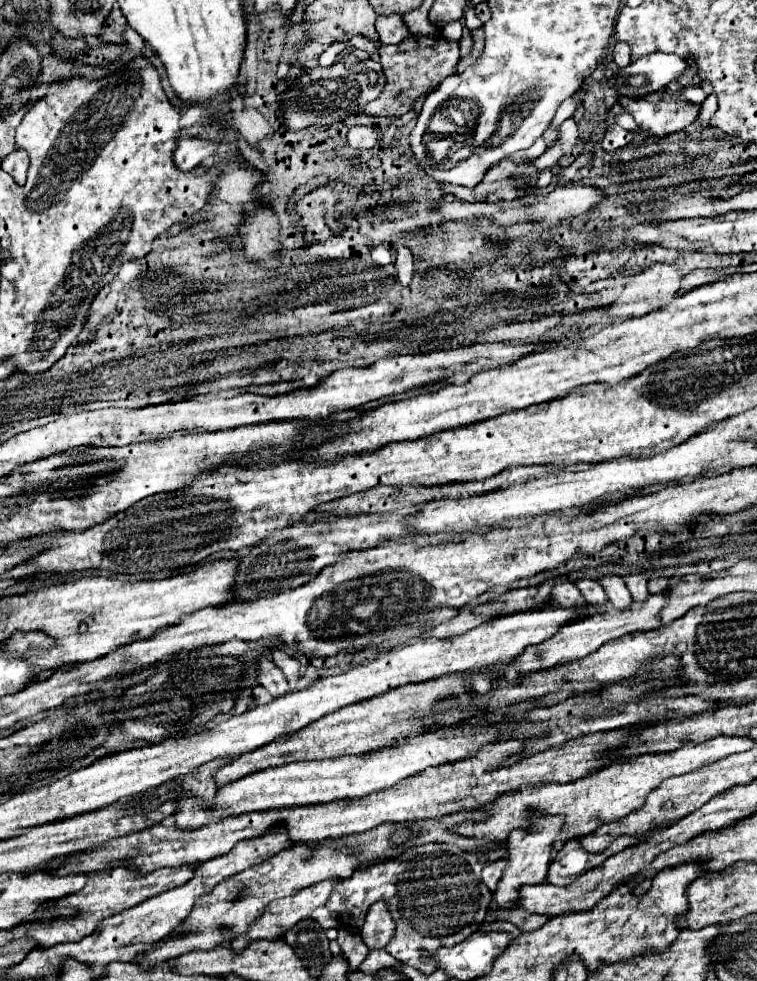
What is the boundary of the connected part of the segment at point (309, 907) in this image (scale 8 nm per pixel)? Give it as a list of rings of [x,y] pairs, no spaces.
[[[333,879],[333,881],[321,881],[321,883],[317,883],[317,885],[311,885],[311,887],[307,887],[307,889],[301,889],[299,893],[295,893],[295,895],[291,895],[291,897],[283,897],[283,899],[275,899],[275,901],[271,901],[271,903],[267,905],[265,913],[251,925],[251,929],[249,929],[245,935],[235,937],[235,939],[231,941],[231,949],[233,949],[233,953],[243,951],[245,947],[249,947],[249,943],[259,941],[259,939],[267,939],[267,941],[281,939],[293,925],[297,925],[299,921],[307,919],[317,907],[325,905],[325,901],[329,899],[329,895],[331,895],[331,891],[333,891],[333,887],[335,887],[337,883],[339,883],[337,879]]]

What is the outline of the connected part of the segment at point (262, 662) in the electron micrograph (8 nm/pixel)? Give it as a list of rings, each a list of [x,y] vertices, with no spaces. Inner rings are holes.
[[[265,655],[259,657],[259,665],[257,665],[257,673],[259,673],[259,683],[273,695],[279,697],[283,693],[289,691],[289,685],[283,677],[283,673],[279,671],[279,667],[273,661],[267,659]]]

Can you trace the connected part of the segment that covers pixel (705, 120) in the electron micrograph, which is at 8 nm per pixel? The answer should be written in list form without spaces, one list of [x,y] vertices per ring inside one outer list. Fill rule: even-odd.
[[[711,93],[701,103],[701,113],[697,117],[699,125],[709,125],[709,119],[713,117],[713,113],[718,109],[718,99],[715,93]]]

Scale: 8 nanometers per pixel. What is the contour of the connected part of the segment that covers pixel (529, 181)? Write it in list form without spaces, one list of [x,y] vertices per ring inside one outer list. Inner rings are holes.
[[[505,157],[485,173],[485,179],[477,187],[469,189],[469,187],[443,185],[443,191],[453,193],[461,201],[501,203],[523,197],[527,189],[535,187],[537,177],[539,169],[535,169],[531,161],[517,165],[513,157]]]

